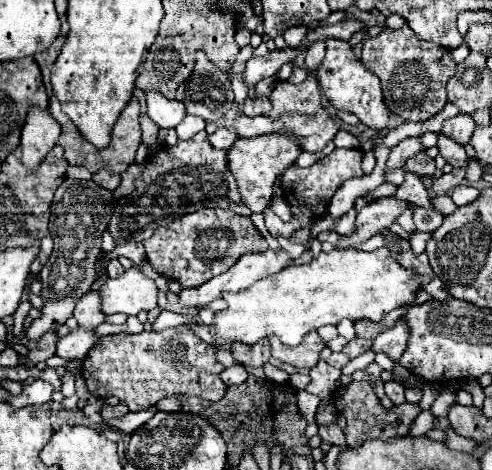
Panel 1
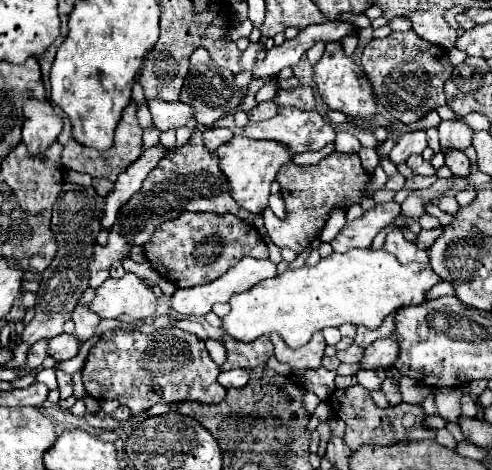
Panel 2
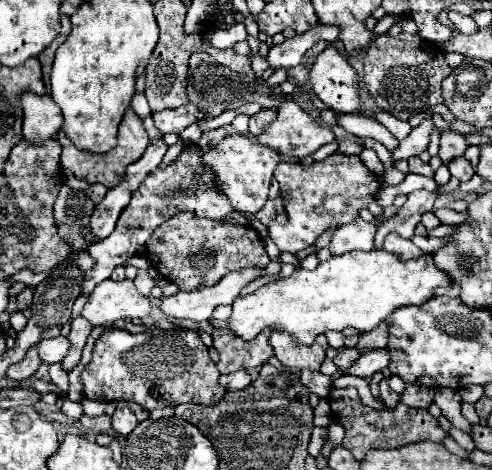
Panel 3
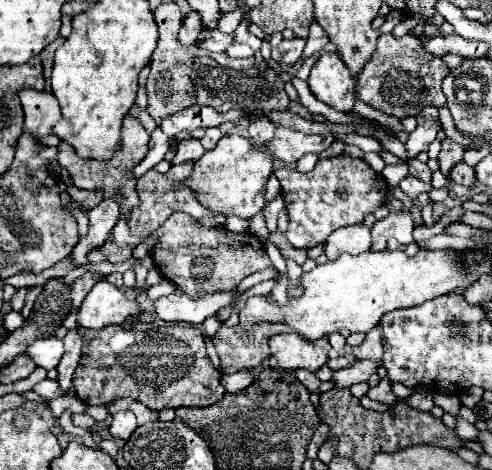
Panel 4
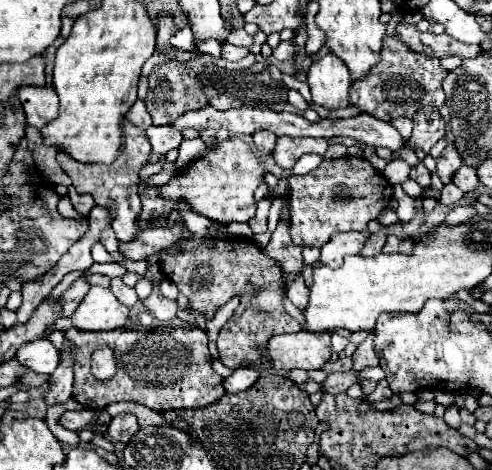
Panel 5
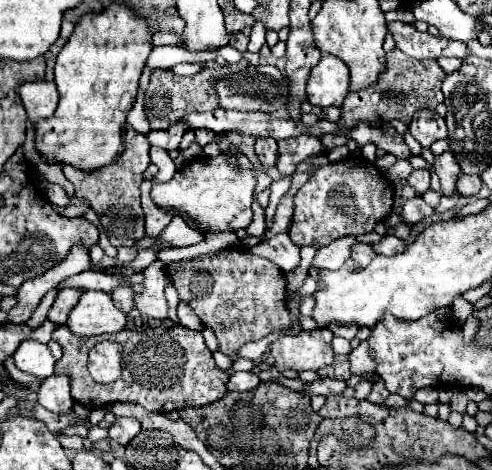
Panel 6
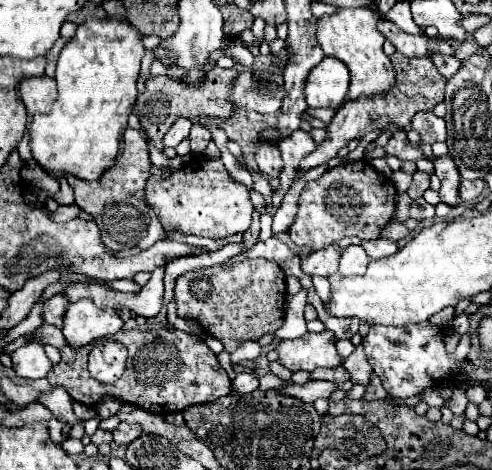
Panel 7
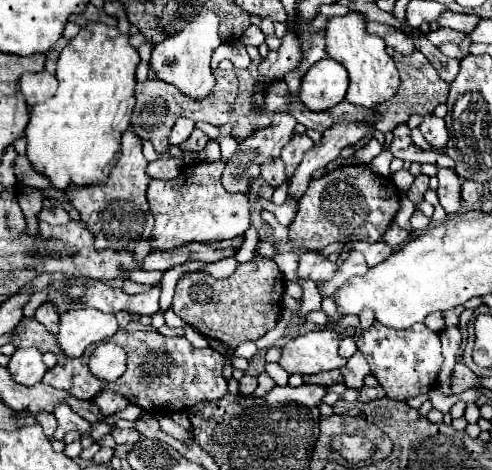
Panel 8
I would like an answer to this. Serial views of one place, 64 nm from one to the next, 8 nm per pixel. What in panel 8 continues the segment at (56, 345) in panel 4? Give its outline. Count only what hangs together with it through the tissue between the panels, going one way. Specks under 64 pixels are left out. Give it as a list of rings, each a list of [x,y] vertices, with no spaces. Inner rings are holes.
[[[36,348],[16,350],[14,356],[10,358],[8,372],[10,372],[12,380],[16,380],[18,384],[24,384],[24,386],[32,386],[32,384],[40,382],[46,372],[40,350],[36,350]]]

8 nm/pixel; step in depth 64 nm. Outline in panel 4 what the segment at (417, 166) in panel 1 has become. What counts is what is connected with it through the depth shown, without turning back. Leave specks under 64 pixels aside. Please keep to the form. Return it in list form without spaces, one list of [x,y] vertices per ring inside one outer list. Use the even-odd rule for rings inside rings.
[[[412,158],[412,160],[408,162],[408,166],[410,166],[410,174],[412,174],[412,176],[420,178],[422,182],[430,182],[430,178],[432,178],[432,172],[430,172],[430,168],[428,168],[424,162],[420,162],[420,160]]]

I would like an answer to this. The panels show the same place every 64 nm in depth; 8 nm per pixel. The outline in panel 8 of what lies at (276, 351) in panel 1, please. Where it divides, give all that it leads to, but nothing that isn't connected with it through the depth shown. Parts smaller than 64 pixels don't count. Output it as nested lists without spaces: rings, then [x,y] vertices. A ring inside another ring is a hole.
[[[326,328],[300,334],[282,346],[278,364],[288,374],[318,374],[324,370],[338,370],[346,360],[338,354],[340,336]]]

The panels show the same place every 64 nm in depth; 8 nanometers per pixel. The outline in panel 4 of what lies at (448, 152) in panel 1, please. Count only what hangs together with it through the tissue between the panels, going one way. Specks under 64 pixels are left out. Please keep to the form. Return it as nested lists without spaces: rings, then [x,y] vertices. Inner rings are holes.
[[[460,162],[460,164],[456,164],[456,166],[452,168],[450,180],[456,182],[456,184],[462,184],[462,186],[472,186],[472,184],[476,182],[474,168],[468,166],[468,164],[464,164],[464,162]]]

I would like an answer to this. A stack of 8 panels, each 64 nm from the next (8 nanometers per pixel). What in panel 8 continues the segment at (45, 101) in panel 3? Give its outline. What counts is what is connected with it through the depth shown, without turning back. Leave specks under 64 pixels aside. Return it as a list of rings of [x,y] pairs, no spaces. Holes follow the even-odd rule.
[[[48,70],[26,72],[24,76],[20,76],[20,90],[30,108],[34,104],[40,104],[40,102],[46,102],[48,98],[52,98],[56,94],[56,88],[58,88],[58,80]]]

